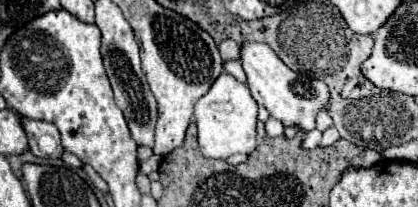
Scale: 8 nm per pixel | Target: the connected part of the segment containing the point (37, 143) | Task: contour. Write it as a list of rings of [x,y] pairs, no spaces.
[[[16,114],[26,136],[28,136],[28,146],[30,152],[38,158],[60,158],[64,148],[60,144],[60,132],[54,124],[44,122],[44,120],[32,120],[26,116]]]

